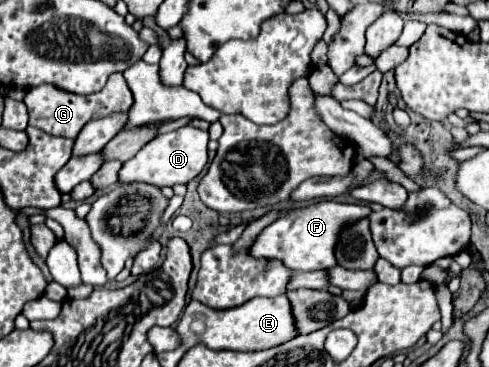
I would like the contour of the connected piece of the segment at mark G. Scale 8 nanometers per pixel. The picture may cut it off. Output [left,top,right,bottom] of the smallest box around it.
[24,73,132,139]

